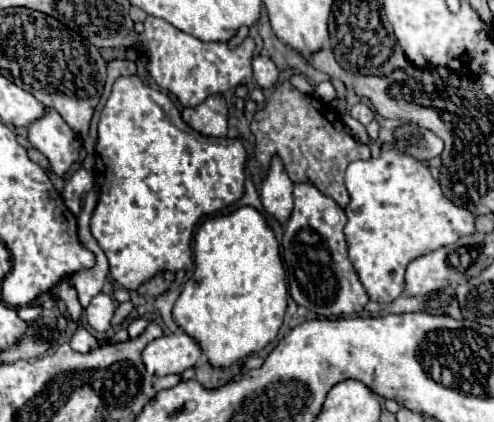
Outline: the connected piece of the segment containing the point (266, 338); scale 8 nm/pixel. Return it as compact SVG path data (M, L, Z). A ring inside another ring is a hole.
M245 205L233 213L209 217L199 225L195 271L173 307L173 319L199 343L211 365L227 367L261 351L277 337L287 309L287 293L275 233L265 215Z

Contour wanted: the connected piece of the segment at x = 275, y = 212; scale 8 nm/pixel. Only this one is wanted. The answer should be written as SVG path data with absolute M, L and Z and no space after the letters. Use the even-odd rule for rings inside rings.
M273 155L269 171L261 185L261 201L267 213L277 217L281 223L287 221L293 209L293 183L287 177L283 161L279 155Z

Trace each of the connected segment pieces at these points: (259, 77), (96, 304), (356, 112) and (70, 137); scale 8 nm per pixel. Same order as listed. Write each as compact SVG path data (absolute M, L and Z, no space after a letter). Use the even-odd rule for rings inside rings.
M257 55L257 57L253 57L253 75L255 75L255 81L259 83L259 87L265 89L265 87L273 87L277 83L279 71L269 57Z
M109 295L105 297L93 297L91 299L91 315L87 315L87 323L97 331L97 333L105 333L111 327L111 317L115 315L117 303L115 299L111 299Z
M357 103L357 105L353 105L349 113L351 113L351 117L353 117L353 119L357 119L357 121L359 121L359 123L363 123L363 125L369 125L369 123L373 121L373 117L375 117L375 115L373 115L373 111L371 111L365 103Z
M47 107L43 117L33 121L27 131L31 145L49 159L53 173L63 177L79 157L81 137L51 107Z

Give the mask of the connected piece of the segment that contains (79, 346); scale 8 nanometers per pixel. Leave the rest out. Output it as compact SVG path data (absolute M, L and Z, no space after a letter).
M79 327L77 333L75 333L73 339L71 339L71 347L73 347L75 351L83 351L83 353L87 353L87 351L99 347L99 341L97 341L87 329Z

